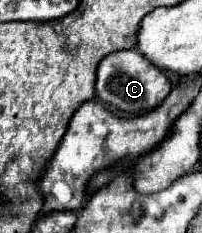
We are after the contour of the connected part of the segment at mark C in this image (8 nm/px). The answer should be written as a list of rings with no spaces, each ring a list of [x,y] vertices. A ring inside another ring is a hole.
[[[133,48],[133,50],[113,52],[101,60],[101,64],[97,68],[95,88],[97,88],[99,100],[117,106],[123,112],[141,114],[141,112],[149,112],[149,110],[157,108],[167,98],[167,94],[171,92],[173,86],[163,70],[159,70],[157,66],[151,66],[151,62],[147,62],[139,54],[139,50]]]

